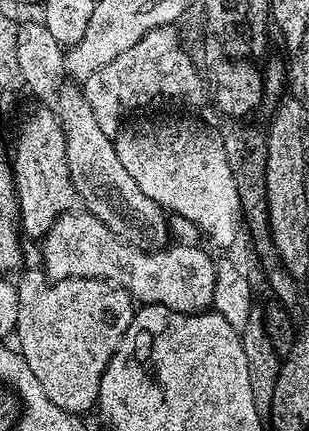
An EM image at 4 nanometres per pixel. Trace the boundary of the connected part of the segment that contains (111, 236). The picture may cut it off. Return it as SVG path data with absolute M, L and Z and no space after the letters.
M86 209L62 215L42 236L42 270L48 279L108 279L123 287L136 304L156 303L174 311L198 313L215 302L217 266L202 251L202 246L172 245L168 251L142 251L123 240L118 231L109 229Z

